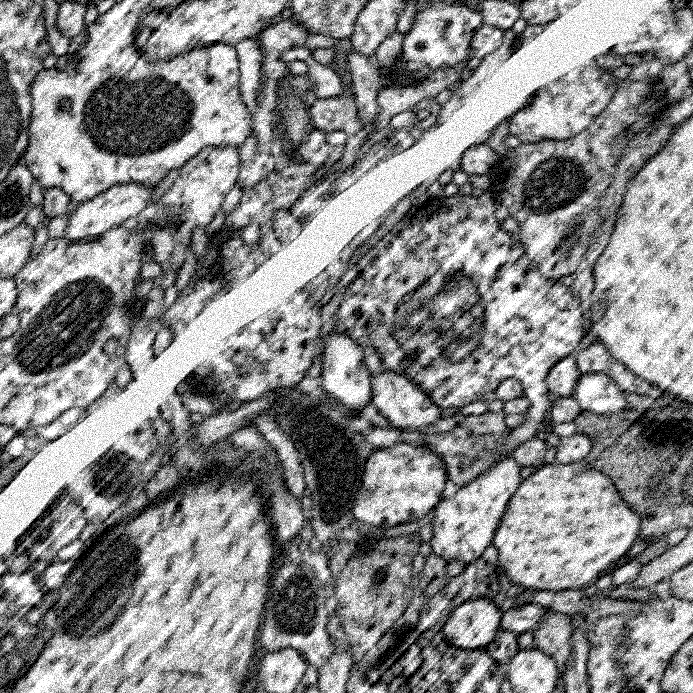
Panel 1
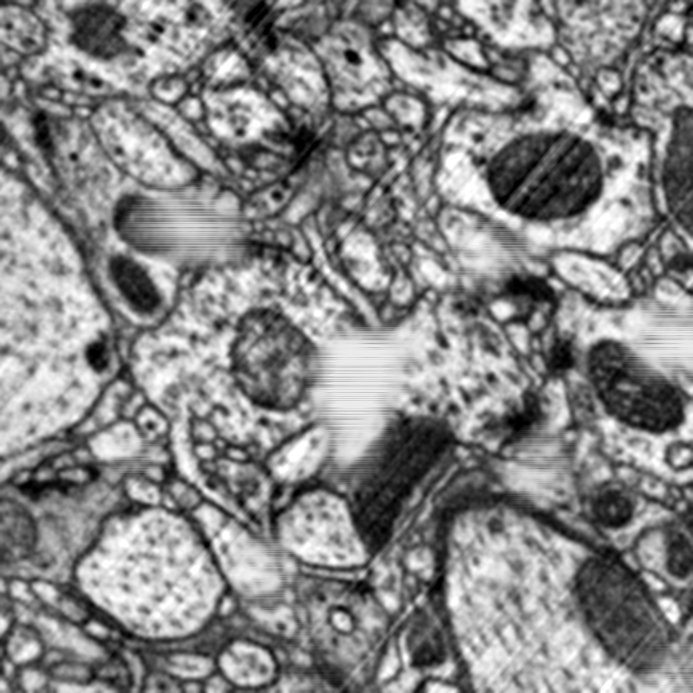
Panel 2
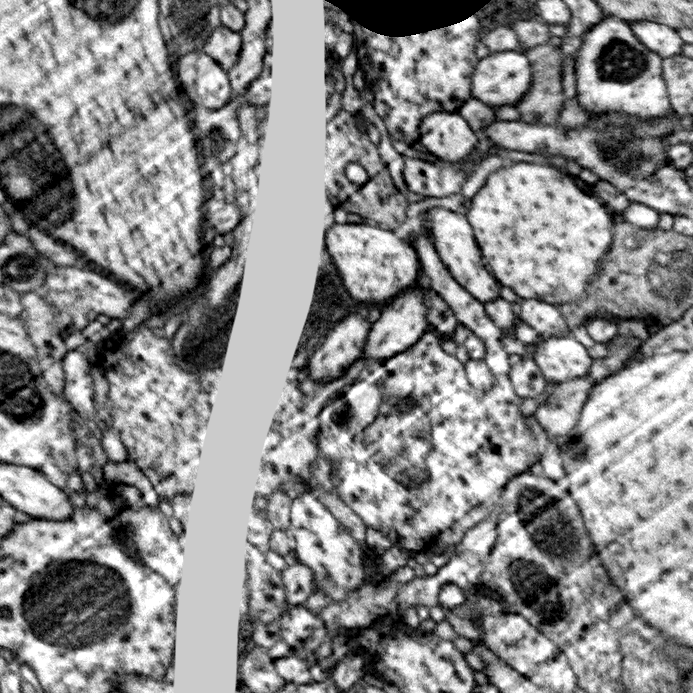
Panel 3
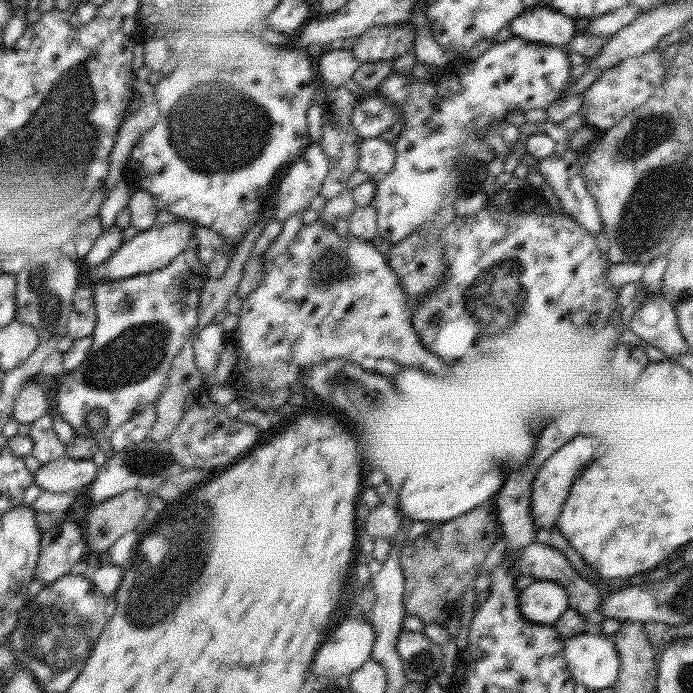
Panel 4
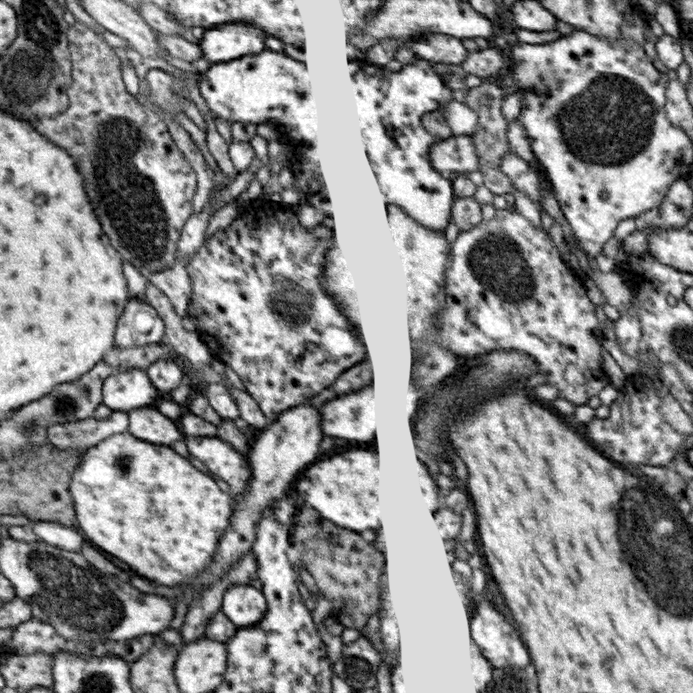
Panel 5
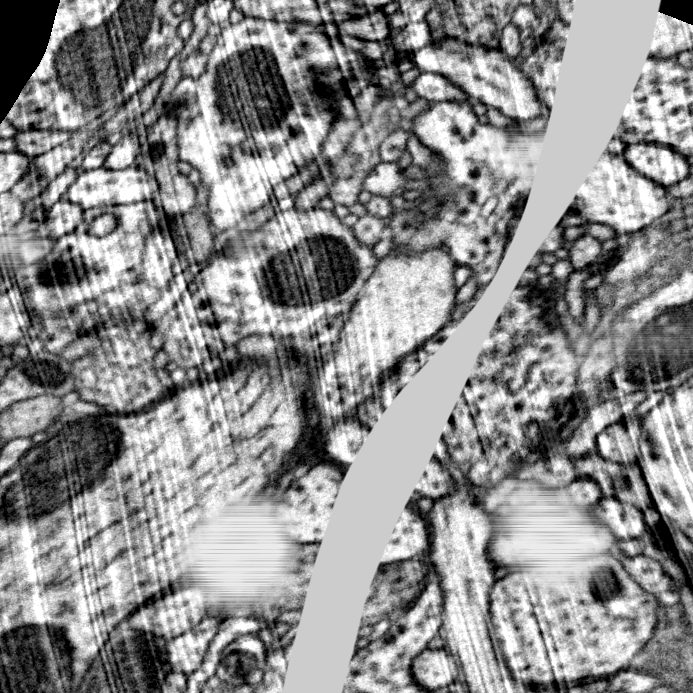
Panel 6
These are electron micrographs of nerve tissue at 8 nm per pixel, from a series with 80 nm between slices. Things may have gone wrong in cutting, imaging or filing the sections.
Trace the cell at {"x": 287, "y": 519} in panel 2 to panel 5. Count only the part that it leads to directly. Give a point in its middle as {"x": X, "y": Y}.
{"x": 350, "y": 487}

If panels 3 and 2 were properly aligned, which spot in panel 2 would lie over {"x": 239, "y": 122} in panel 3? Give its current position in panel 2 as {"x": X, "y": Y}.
{"x": 403, "y": 661}

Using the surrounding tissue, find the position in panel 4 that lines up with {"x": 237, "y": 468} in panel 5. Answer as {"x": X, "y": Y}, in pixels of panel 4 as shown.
{"x": 558, "y": 460}

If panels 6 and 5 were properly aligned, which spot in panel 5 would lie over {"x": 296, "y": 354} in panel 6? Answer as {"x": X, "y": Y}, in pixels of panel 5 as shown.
{"x": 481, "y": 349}

